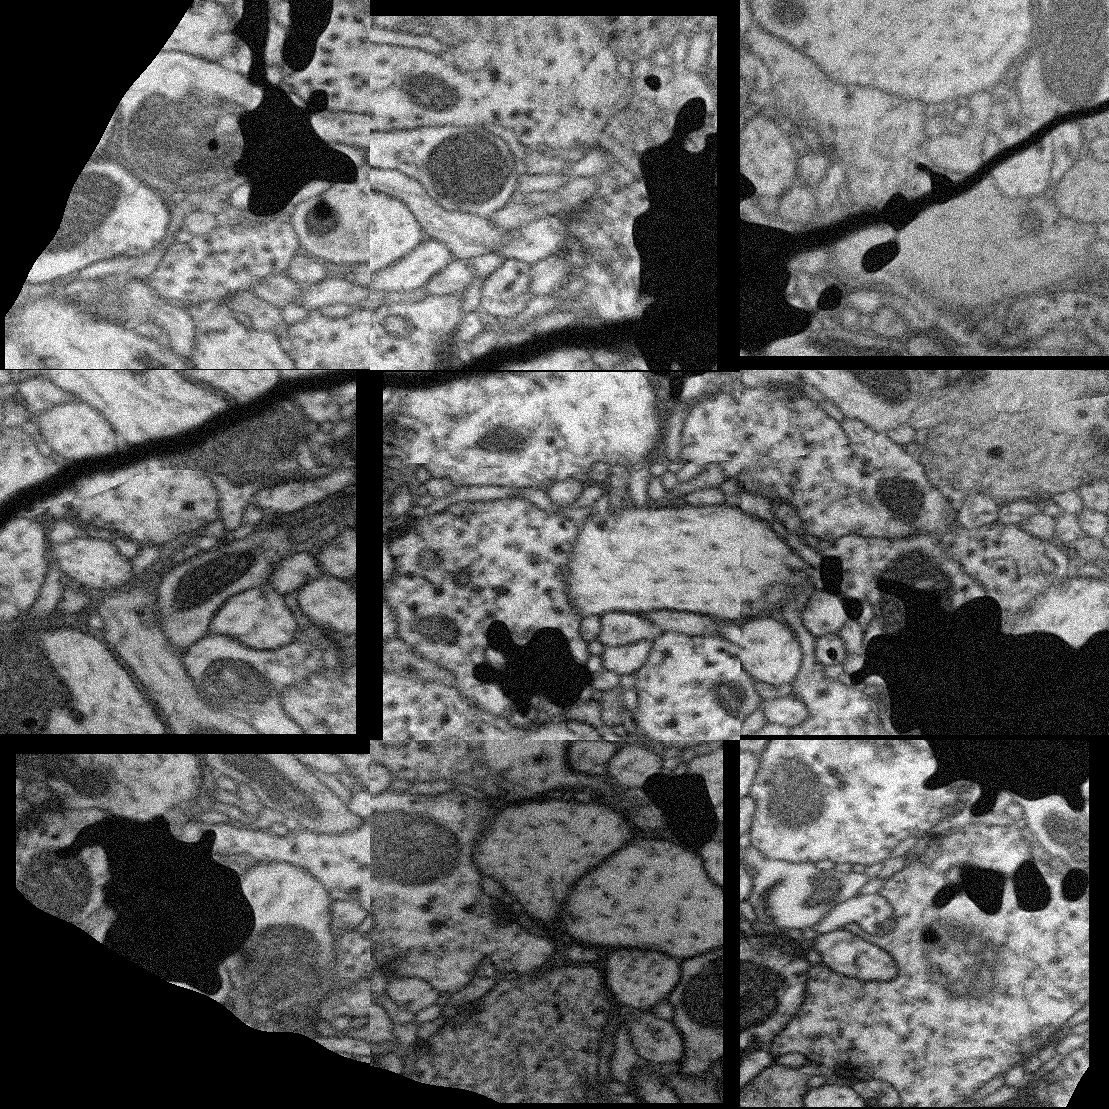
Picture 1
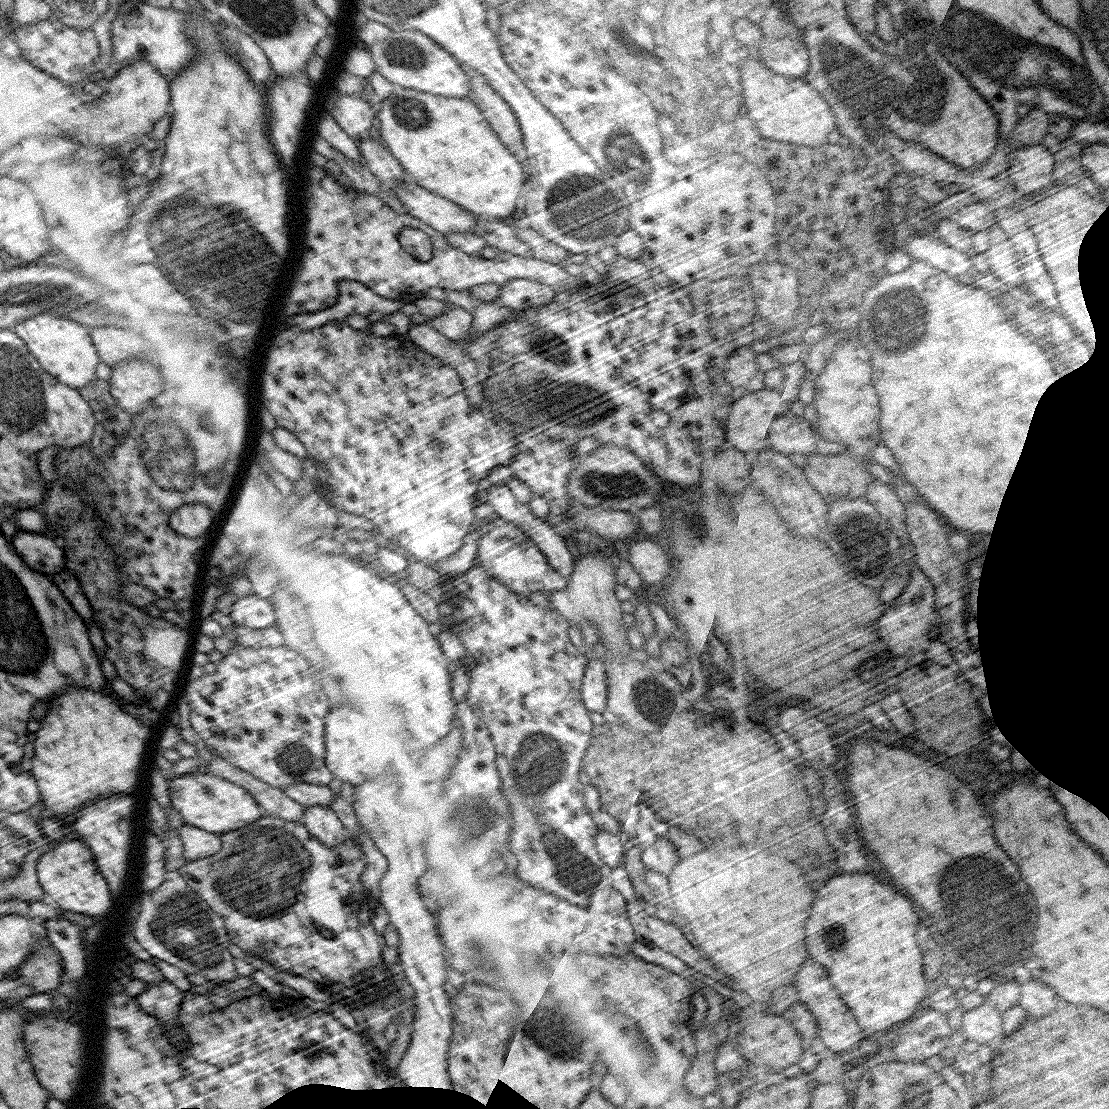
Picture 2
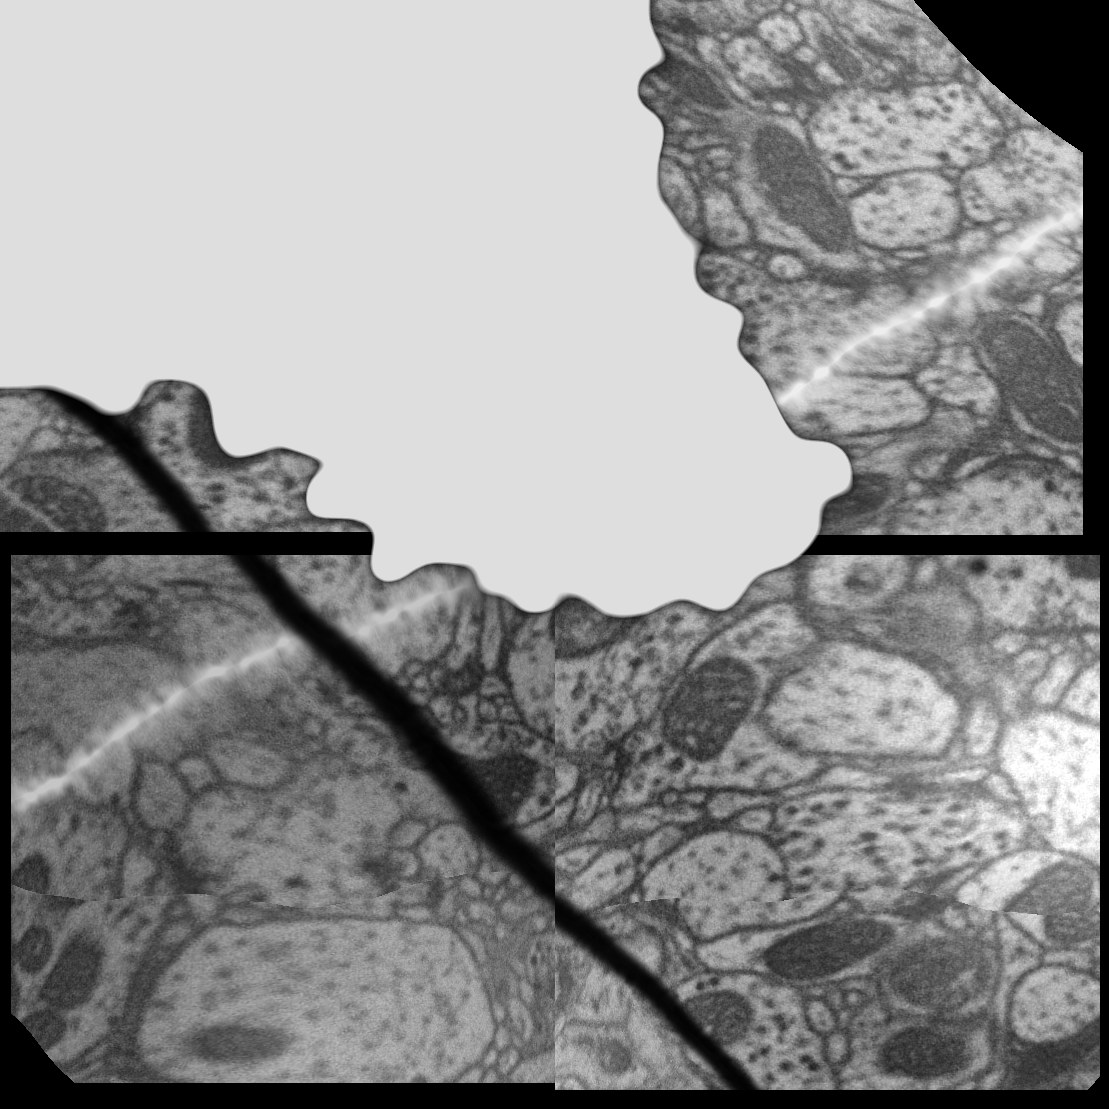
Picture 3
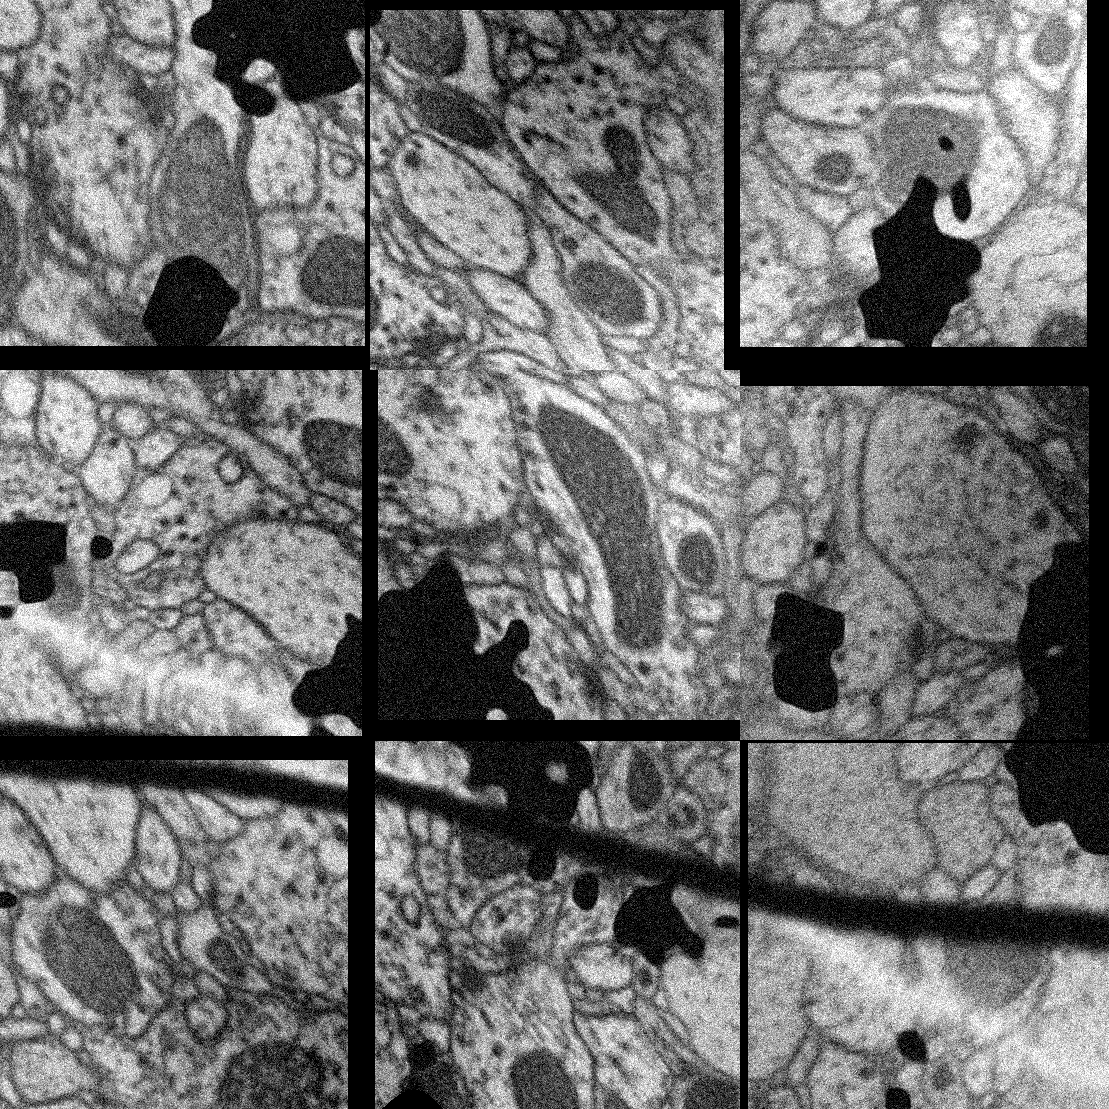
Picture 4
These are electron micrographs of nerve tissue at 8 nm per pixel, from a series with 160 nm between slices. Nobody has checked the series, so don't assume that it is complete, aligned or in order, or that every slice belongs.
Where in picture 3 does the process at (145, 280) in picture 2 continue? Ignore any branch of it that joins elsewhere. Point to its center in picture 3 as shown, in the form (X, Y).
(853, 574)

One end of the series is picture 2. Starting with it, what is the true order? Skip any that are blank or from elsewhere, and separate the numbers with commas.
2, 1, 4, 3

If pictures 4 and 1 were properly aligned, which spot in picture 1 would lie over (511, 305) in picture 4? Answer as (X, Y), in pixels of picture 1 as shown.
(442, 257)

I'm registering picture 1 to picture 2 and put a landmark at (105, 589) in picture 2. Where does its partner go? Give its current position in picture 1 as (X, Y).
(448, 750)

